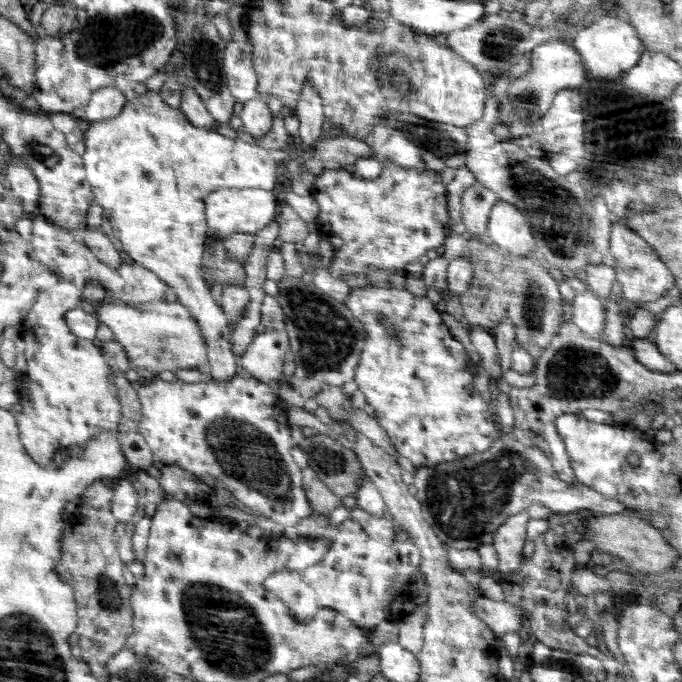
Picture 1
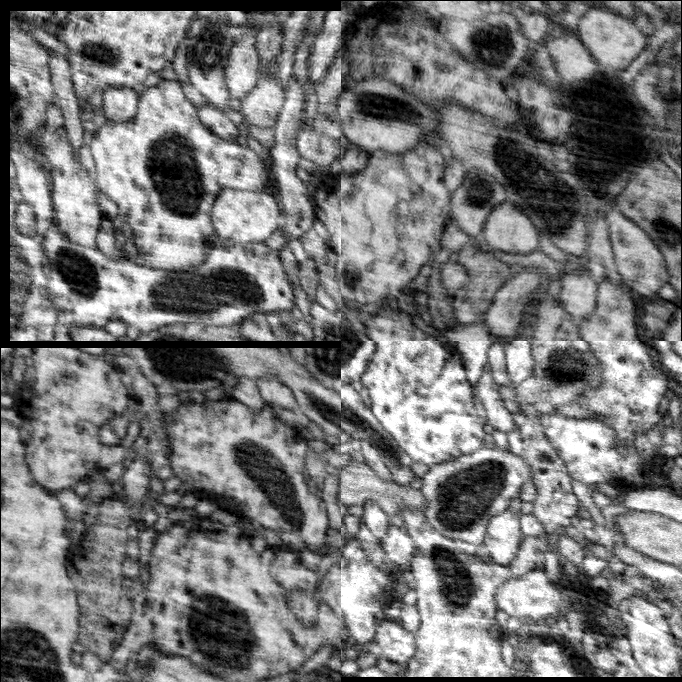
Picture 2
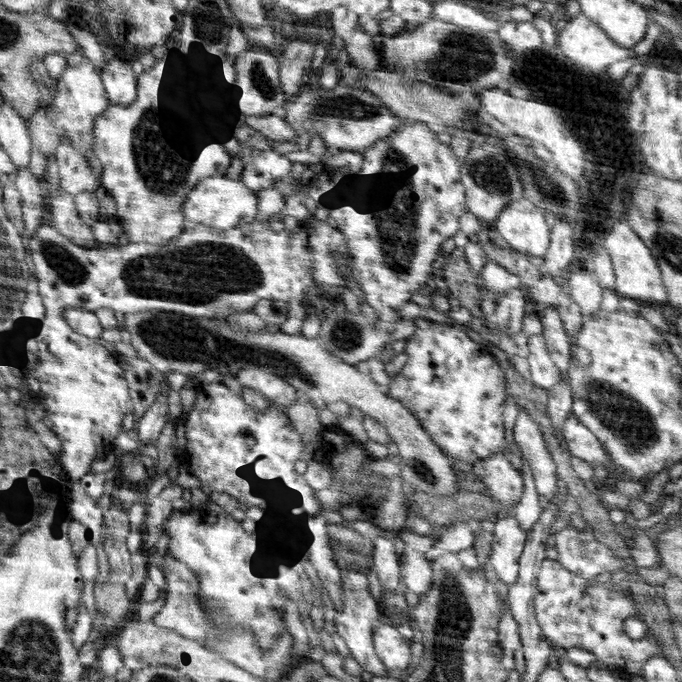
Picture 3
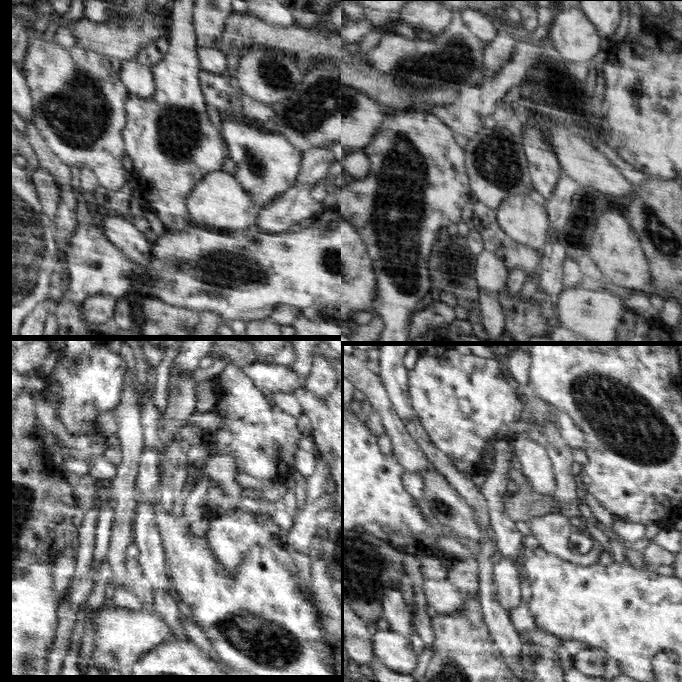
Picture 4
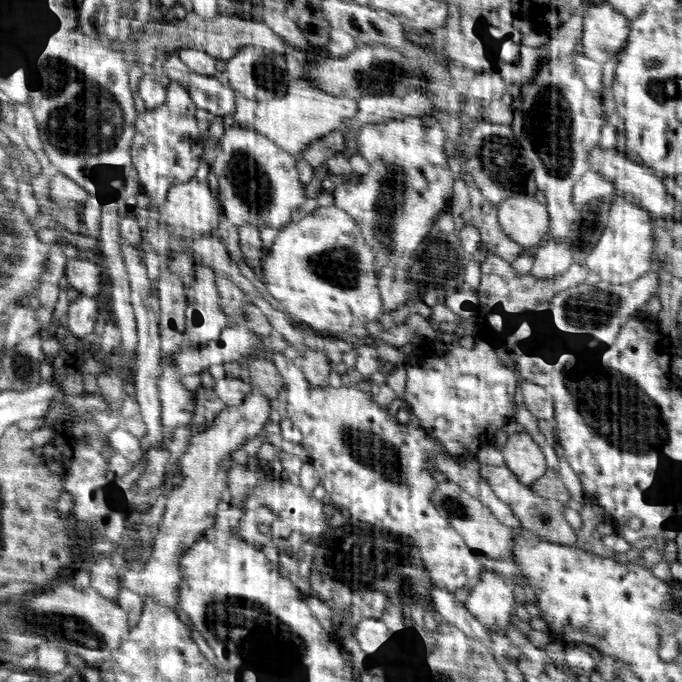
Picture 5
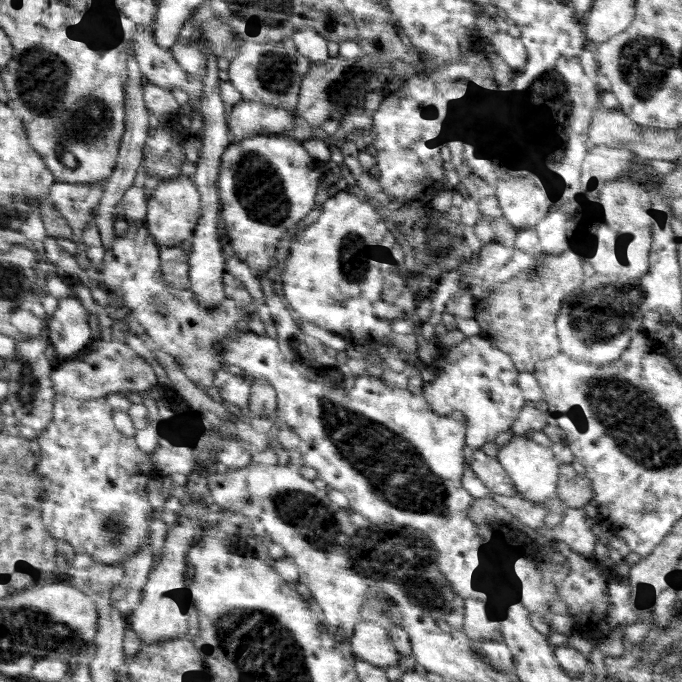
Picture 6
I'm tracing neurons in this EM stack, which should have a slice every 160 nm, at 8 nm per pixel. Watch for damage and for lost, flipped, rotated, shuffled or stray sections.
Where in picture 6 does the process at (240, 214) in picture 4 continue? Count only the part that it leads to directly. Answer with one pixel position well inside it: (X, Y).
(174, 212)

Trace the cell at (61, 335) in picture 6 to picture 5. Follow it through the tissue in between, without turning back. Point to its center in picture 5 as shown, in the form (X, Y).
(83, 314)

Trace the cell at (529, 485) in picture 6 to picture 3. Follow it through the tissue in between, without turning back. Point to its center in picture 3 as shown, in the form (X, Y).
(530, 443)

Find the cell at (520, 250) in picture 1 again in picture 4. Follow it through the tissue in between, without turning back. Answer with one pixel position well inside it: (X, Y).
(525, 221)

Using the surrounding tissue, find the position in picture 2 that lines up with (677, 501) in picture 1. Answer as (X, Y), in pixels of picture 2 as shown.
(668, 493)

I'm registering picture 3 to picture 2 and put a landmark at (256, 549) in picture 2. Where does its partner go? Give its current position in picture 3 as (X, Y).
(248, 535)

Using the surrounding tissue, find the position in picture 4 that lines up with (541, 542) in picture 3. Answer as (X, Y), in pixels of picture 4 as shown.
(540, 544)

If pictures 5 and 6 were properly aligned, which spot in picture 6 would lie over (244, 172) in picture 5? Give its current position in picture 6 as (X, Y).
(252, 173)

